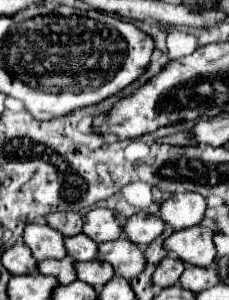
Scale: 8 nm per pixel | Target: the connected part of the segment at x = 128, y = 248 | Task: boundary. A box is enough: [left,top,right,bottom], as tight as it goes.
[98,237,146,279]

